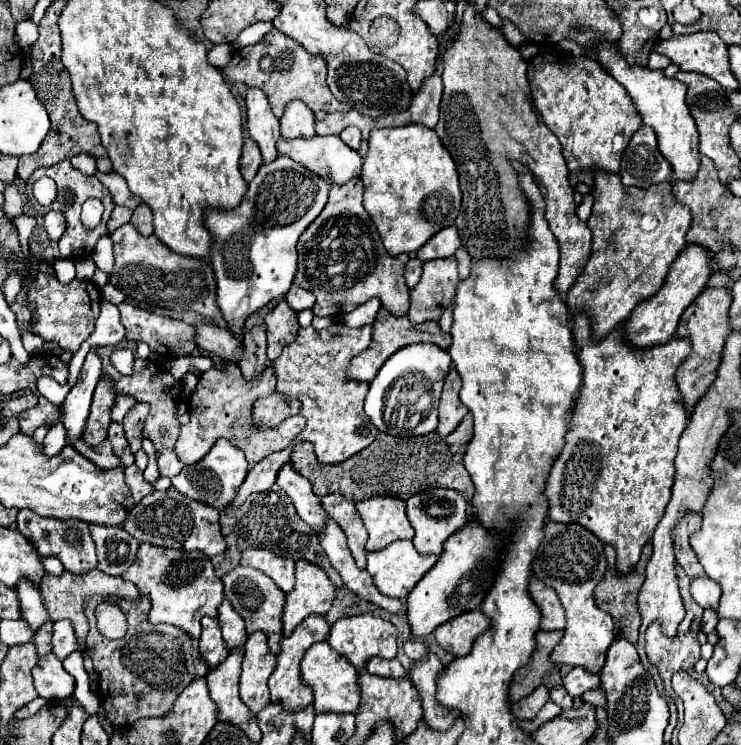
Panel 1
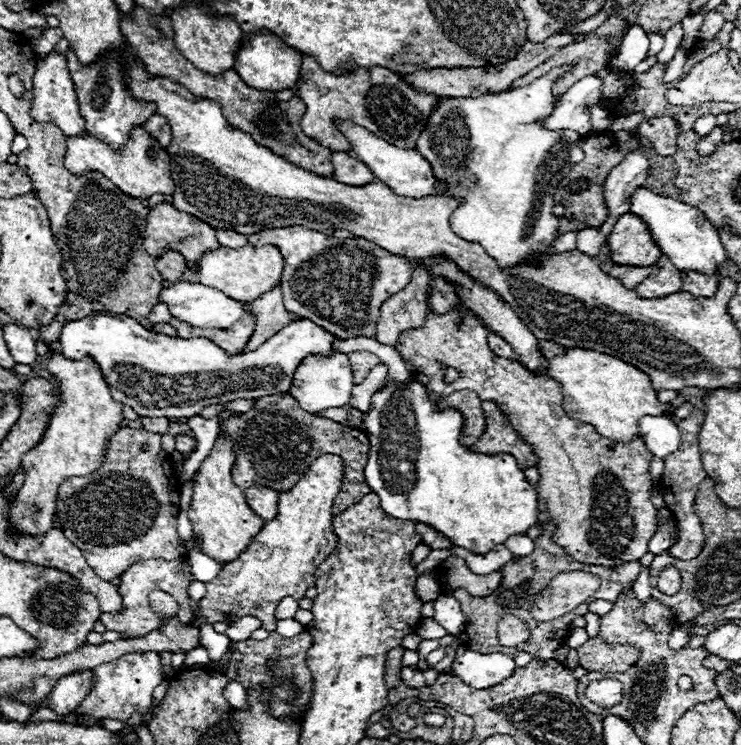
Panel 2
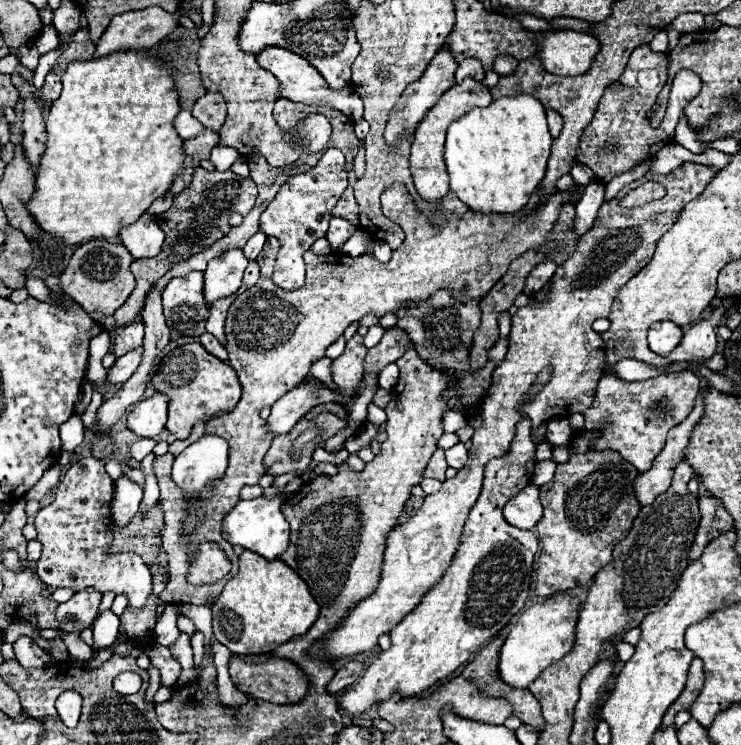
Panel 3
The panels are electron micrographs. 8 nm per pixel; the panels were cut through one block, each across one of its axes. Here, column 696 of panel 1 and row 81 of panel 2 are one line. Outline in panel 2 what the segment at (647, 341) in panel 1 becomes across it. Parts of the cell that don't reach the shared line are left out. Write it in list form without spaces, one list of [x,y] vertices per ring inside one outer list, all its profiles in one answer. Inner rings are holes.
[[[264,30],[246,36],[244,50],[236,52],[234,68],[244,76],[246,84],[252,84],[252,88],[272,88],[272,90],[286,90],[294,88],[298,74],[300,74],[300,52],[284,44],[276,34]]]

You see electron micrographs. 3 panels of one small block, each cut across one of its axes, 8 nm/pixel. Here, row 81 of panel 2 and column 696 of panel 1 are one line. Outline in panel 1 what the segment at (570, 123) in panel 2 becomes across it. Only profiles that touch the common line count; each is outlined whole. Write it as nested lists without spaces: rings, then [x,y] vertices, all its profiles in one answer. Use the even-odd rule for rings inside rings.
[[[694,578],[692,584],[690,584],[690,592],[694,596],[694,600],[702,606],[702,608],[710,608],[710,610],[718,610],[718,604],[720,604],[720,596],[722,596],[722,590],[720,586],[710,580],[710,578]]]

